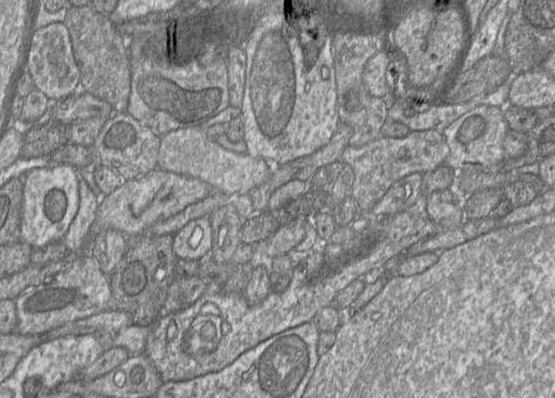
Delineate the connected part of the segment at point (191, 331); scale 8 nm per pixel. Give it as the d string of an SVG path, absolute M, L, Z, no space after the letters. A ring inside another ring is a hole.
M403 211L400 213L397 213L392 216L388 217L382 217L382 218L376 218L375 221L369 221L369 225L360 231L359 233L355 233L354 237L344 243L341 244L334 244L334 243L319 243L319 245L314 248L305 258L303 258L297 265L294 266L292 274L291 274L291 280L288 285L288 287L283 292L275 292L272 291L268 294L268 296L261 301L260 303L256 305L249 305L244 297L243 294L233 294L233 295L223 295L220 293L217 293L216 291L209 291L209 287L205 294L201 296L196 302L194 302L189 307L180 310L175 313L170 314L163 314L152 326L150 329L150 333L148 335L147 341L146 341L146 348L145 348L145 355L148 357L148 359L151 361L151 363L154 365L156 370L158 371L160 377L162 378L163 382L169 382L169 381L184 381L189 380L210 372L217 372L222 370L224 367L228 366L232 362L234 362L241 354L246 352L247 350L257 346L260 342L277 335L279 333L282 333L285 330L297 327L299 325L302 325L307 322L311 322L313 317L317 314L318 311L320 311L322 308L332 305L336 296L344 289L346 288L352 281L358 278L362 278L367 272L384 266L390 259L392 259L395 256L401 256L409 247L411 247L413 244L417 243L419 240L423 239L424 237L430 236L434 233L436 233L439 230L439 227L427 216L419 216L419 214L410 213L408 211ZM227 322L230 326L230 329L227 333L222 332L222 323Z

